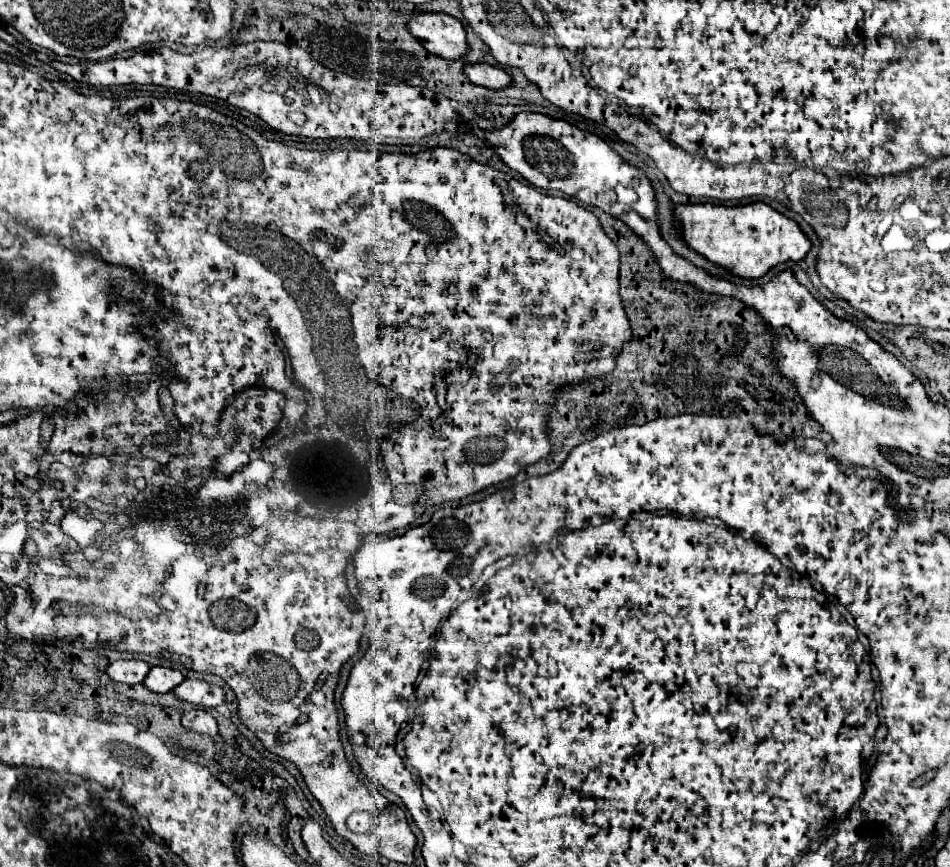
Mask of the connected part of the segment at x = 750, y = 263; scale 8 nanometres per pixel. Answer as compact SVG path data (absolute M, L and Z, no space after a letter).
M764 202L734 208L718 204L676 204L674 218L680 224L680 236L688 248L740 278L760 278L776 264L802 260L810 250L810 240L800 226Z

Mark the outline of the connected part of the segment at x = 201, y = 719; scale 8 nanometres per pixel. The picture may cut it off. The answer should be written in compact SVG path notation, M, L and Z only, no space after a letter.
M188 710L182 714L182 726L200 734L208 734L208 736L216 736L218 734L218 726L216 726L216 718L206 712L206 710Z

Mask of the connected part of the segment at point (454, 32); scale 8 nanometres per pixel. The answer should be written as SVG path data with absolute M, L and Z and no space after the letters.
M416 12L406 24L408 32L432 54L446 60L460 60L466 50L466 32L458 18L436 12Z

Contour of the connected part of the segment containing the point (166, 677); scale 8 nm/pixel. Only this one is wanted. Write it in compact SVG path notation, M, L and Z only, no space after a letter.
M154 666L154 668L150 668L150 672L146 674L144 684L146 684L148 690L158 692L158 694L164 694L164 692L174 690L182 680L184 680L184 676L182 676L182 672L178 672L178 670Z

